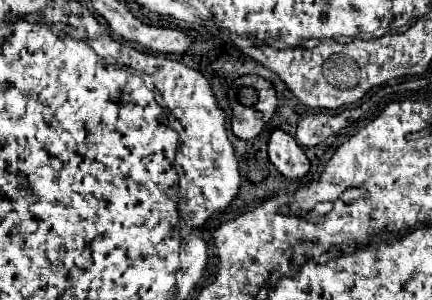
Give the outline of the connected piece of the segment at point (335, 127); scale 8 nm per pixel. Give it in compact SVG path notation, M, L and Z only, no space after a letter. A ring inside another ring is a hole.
M339 112L339 114L311 114L305 116L297 126L297 142L305 148L317 146L325 142L331 134L339 132L341 128L351 124L351 112Z

